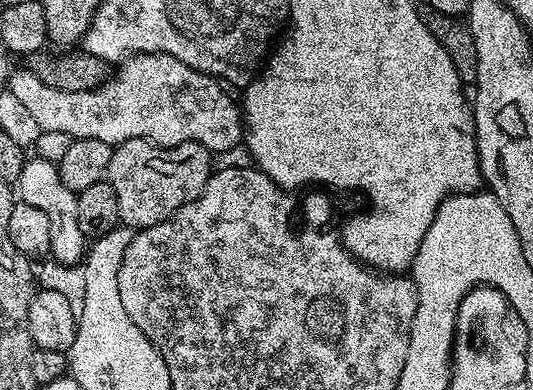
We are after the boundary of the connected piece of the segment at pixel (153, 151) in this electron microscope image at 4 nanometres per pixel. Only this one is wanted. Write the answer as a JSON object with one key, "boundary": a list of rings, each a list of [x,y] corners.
{"boundary":[[[126,140],[117,145],[112,162],[108,162],[105,180],[116,190],[119,221],[131,230],[151,228],[164,222],[204,190],[212,171],[210,160],[212,153],[192,142],[171,148],[163,148],[150,140]]]}

